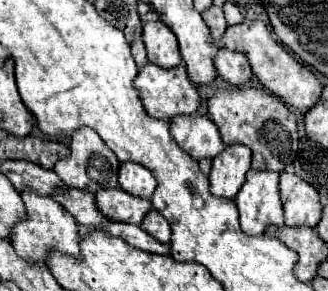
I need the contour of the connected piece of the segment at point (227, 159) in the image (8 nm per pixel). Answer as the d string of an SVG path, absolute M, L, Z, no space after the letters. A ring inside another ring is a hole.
M242 143L226 145L220 155L212 159L210 171L210 191L216 197L234 199L246 181L246 171L250 169L252 151Z

